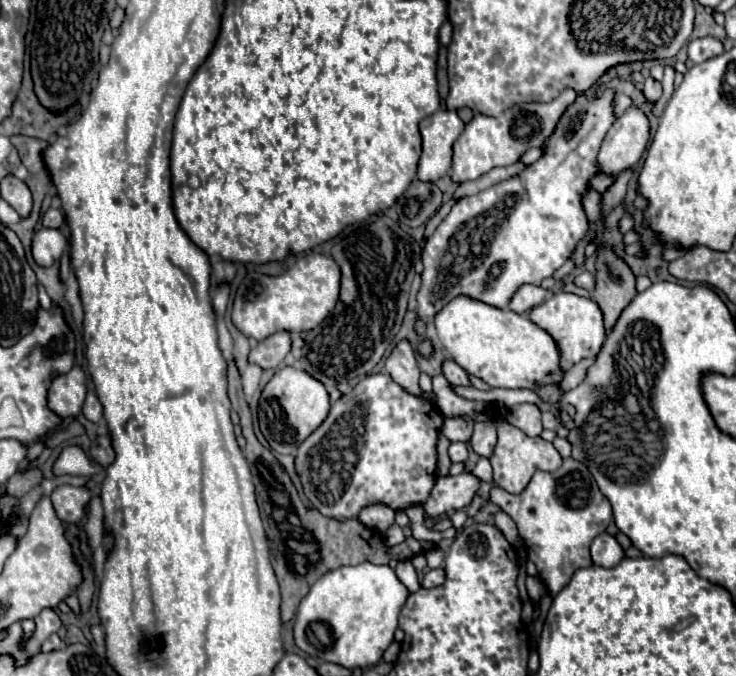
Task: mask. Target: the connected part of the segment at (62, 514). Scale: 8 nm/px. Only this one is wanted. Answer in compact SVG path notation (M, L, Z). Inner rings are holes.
M59 485L51 493L51 503L57 513L57 517L65 523L77 523L87 513L87 503L91 499L91 493L85 487L73 487L73 485Z

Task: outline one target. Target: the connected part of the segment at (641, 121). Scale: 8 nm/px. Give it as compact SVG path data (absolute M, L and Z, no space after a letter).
M631 105L607 131L601 151L599 165L603 173L617 175L633 167L649 143L649 117L641 107Z

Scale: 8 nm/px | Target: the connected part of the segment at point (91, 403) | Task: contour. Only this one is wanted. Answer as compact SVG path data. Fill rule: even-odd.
M89 389L89 393L87 393L87 401L83 405L83 415L93 423L97 423L103 417L103 407L101 407L93 389Z

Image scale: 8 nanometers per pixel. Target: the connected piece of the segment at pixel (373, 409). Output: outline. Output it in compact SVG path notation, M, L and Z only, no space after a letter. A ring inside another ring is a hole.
M387 373L369 375L359 381L349 395L335 401L327 419L299 445L295 467L299 471L305 495L315 509L337 521L357 517L365 505L375 501L383 501L399 511L413 503L423 503L435 483L437 435L441 427L443 415L437 405L409 395ZM351 453L359 457L355 465L351 465Z

